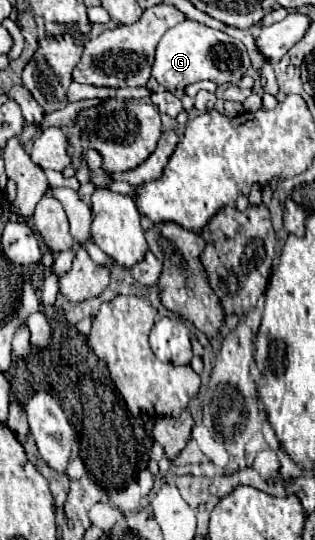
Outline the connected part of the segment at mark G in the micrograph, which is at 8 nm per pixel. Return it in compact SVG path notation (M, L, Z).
M186 19L180 25L168 29L160 39L156 47L152 77L162 87L176 93L194 81L214 81L216 85L238 83L248 69L250 69L250 59L242 41L222 31L200 25L198 21Z

